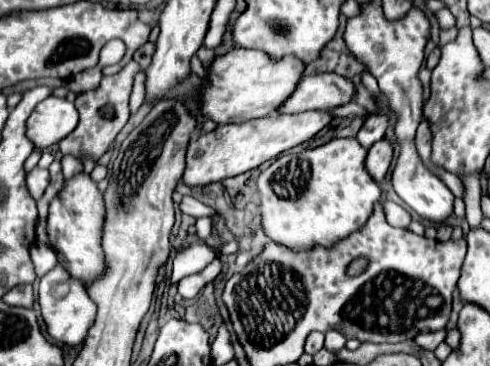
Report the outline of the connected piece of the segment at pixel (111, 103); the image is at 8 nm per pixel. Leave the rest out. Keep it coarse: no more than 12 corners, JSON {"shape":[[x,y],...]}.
{"shape":[[138,62],[76,96],[62,154],[98,160],[128,122]]}

